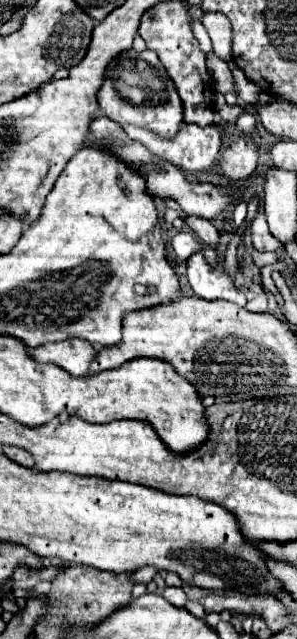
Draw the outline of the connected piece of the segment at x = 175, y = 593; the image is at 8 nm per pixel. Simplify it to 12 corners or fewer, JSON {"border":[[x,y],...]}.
{"border":[[166,585],[162,597],[172,605],[184,607],[186,595],[180,587]]}

